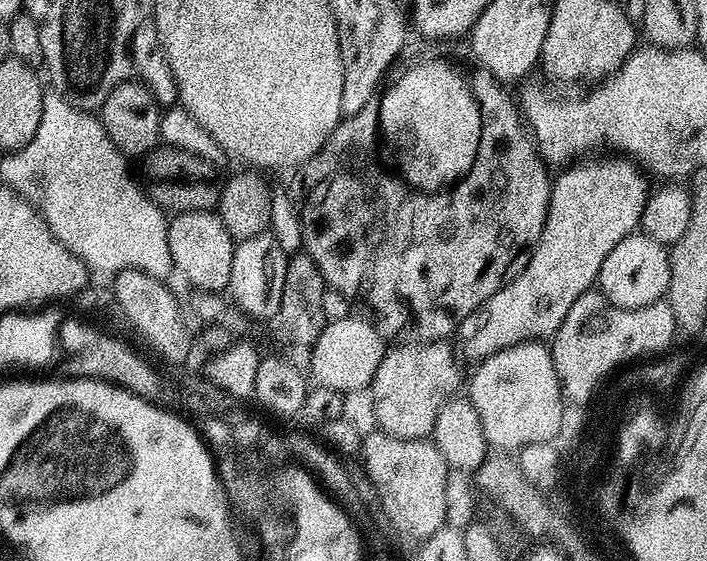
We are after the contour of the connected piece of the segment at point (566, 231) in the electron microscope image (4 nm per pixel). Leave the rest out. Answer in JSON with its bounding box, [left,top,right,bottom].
[459,154,650,362]

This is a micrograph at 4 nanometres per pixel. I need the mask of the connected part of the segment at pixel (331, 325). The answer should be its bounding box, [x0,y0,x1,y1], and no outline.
[308,318,386,394]

